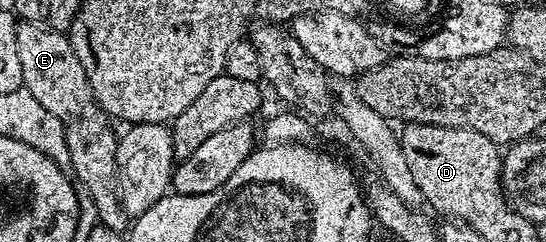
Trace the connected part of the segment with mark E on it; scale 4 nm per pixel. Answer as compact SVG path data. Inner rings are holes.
M21 23L17 31L17 54L24 90L31 93L49 113L62 119L74 118L92 102L88 78L81 61L73 53L70 38L64 32L45 25Z

